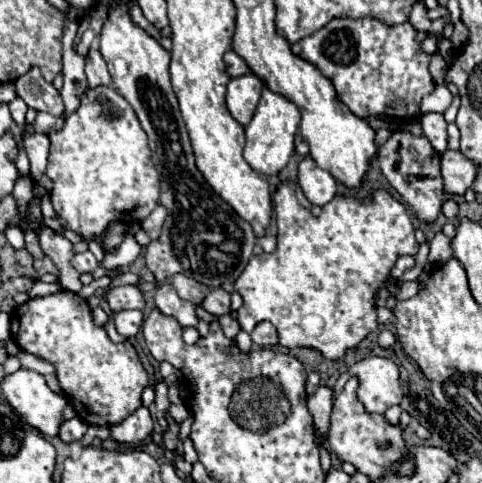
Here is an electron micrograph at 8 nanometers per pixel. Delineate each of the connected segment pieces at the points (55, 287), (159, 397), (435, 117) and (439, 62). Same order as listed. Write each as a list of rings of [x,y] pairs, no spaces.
[[[41,281],[34,282],[32,288],[28,291],[30,298],[47,296],[61,290],[60,282],[43,283]]]
[[[160,382],[160,384],[156,384],[156,417],[163,430],[168,429],[168,422],[164,420],[164,416],[168,414],[168,406],[170,406],[168,386],[166,386],[166,382]]]
[[[424,114],[420,118],[420,124],[424,128],[426,138],[436,148],[436,152],[440,152],[440,154],[446,152],[448,150],[448,132],[446,132],[448,122],[444,120],[444,116],[442,114]]]
[[[434,56],[434,58],[432,58],[432,80],[434,80],[436,84],[444,84],[446,70],[448,70],[448,64],[446,64],[440,56]]]

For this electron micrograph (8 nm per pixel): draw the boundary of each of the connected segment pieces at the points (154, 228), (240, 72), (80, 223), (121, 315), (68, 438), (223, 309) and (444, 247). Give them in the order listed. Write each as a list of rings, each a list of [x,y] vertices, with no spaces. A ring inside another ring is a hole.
[[[156,208],[144,222],[142,222],[142,230],[152,238],[152,240],[156,240],[158,236],[160,236],[160,230],[162,230],[162,222],[164,222],[164,216],[166,216],[166,212],[164,212],[164,208]]]
[[[228,50],[226,56],[224,56],[224,62],[226,62],[226,72],[230,78],[236,78],[236,76],[244,76],[250,72],[248,64],[244,62],[244,58],[240,58],[234,50]]]
[[[94,88],[88,90],[88,96],[84,96],[84,104],[68,116],[64,128],[50,136],[50,156],[48,156],[48,178],[52,180],[52,206],[58,214],[62,214],[62,220],[66,220],[66,226],[84,238],[88,248],[96,254],[96,258],[102,258],[102,248],[94,242],[96,236],[102,234],[102,230],[112,220],[122,222],[136,222],[144,220],[156,206],[160,196],[160,178],[150,158],[150,146],[148,136],[140,128],[140,122],[136,120],[136,114],[132,112],[132,106],[114,90],[114,88]]]
[[[122,310],[118,314],[114,314],[116,320],[116,330],[126,336],[132,338],[138,334],[140,326],[142,326],[142,312],[140,310]]]
[[[76,416],[76,418],[72,418],[72,420],[62,423],[62,426],[60,426],[60,434],[58,434],[58,436],[60,436],[62,442],[70,444],[70,442],[80,440],[80,438],[84,436],[86,430],[88,430],[88,424]]]
[[[224,288],[210,290],[210,294],[202,302],[202,308],[208,310],[210,314],[214,314],[214,316],[228,314],[230,312],[230,294]]]
[[[442,232],[436,234],[430,240],[430,254],[428,254],[428,262],[430,264],[442,264],[446,260],[452,258],[452,248],[450,248],[450,238],[446,238]]]

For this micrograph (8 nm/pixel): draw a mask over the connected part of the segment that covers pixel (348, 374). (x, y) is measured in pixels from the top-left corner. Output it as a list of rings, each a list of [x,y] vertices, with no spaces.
[[[370,356],[370,358],[364,358],[364,360],[356,362],[352,368],[348,368],[348,370],[338,378],[336,392],[343,390],[345,383],[342,382],[348,382],[352,376],[358,378],[358,390],[356,390],[358,400],[364,404],[366,412],[370,412],[370,414],[372,414],[372,412],[386,412],[390,406],[400,404],[404,398],[399,368],[390,359],[385,358],[385,361],[382,361],[382,365],[380,356]]]

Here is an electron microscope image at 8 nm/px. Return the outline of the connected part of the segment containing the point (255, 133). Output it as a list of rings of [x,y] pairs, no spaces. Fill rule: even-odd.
[[[266,86],[262,90],[262,98],[258,102],[256,114],[254,114],[252,122],[246,126],[246,146],[244,146],[246,162],[254,170],[258,170],[266,176],[280,172],[288,164],[288,160],[294,152],[294,136],[298,132],[298,124],[300,124],[300,110],[288,98],[284,98],[278,92],[272,92]]]

